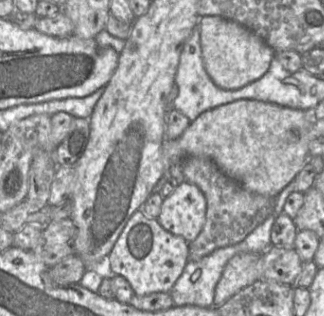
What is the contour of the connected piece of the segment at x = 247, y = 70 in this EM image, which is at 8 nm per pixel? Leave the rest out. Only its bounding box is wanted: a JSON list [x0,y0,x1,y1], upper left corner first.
[198,16,275,89]

